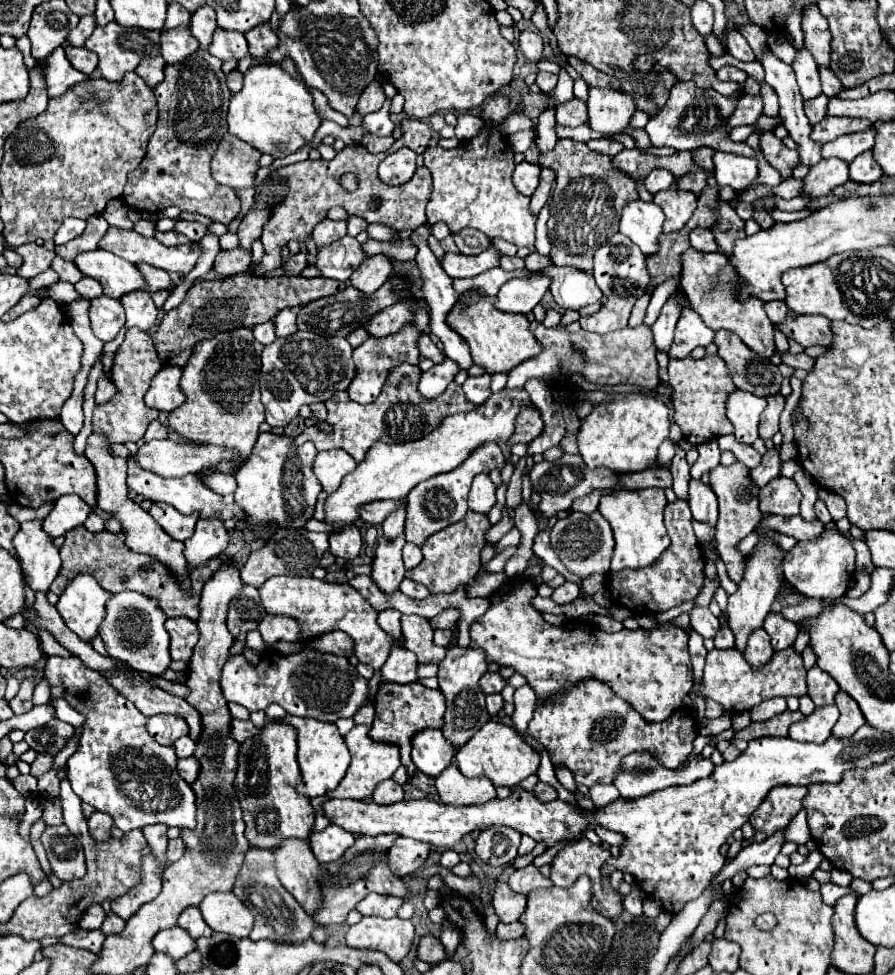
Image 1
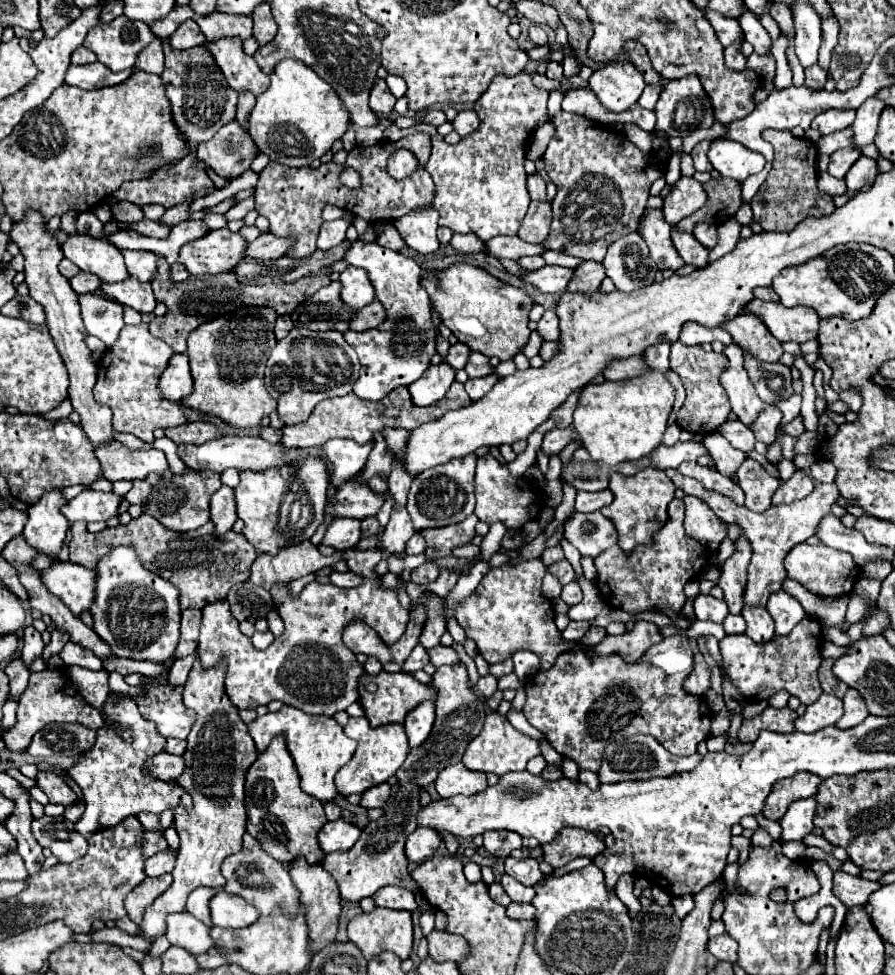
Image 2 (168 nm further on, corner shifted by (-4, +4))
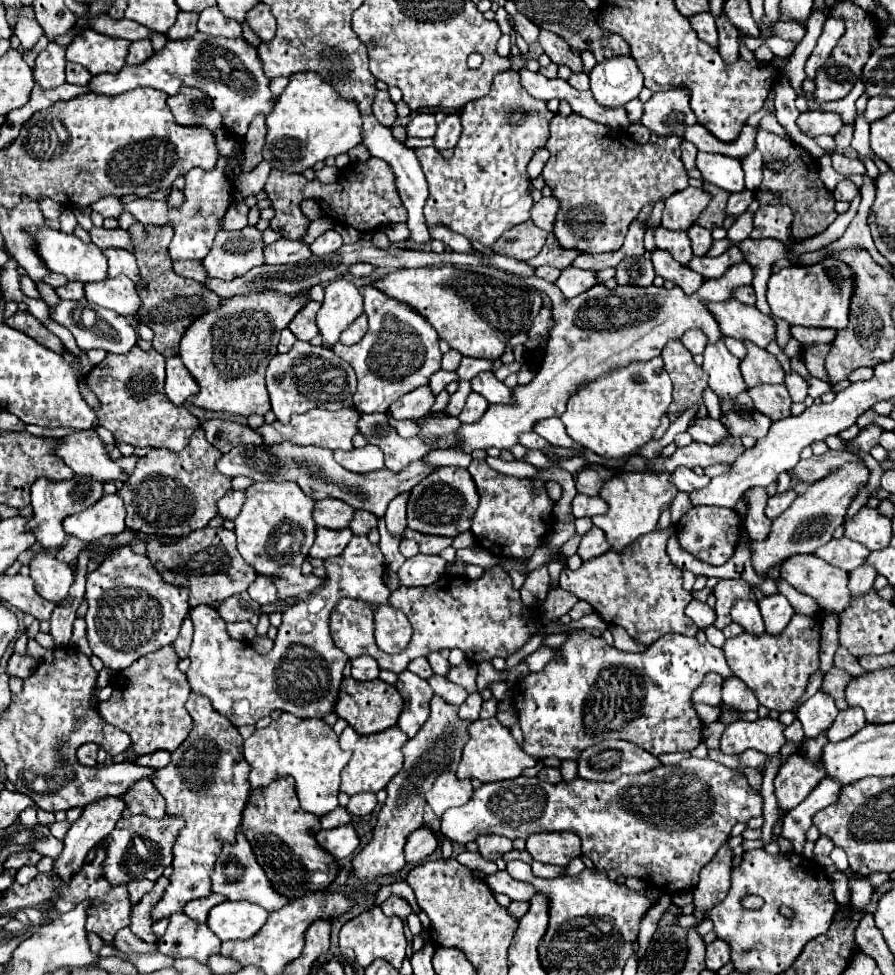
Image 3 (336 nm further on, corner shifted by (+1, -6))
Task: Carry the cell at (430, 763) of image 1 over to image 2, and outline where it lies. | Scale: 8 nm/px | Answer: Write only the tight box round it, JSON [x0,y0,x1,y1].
[404,700,434,746]

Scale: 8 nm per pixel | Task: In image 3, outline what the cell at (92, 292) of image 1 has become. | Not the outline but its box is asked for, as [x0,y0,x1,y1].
[55,282,83,300]

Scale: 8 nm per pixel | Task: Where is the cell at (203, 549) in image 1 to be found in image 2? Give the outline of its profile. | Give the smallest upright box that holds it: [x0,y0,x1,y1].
[210,486,236,536]

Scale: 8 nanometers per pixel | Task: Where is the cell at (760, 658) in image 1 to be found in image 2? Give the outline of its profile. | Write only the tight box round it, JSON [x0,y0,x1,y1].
[742,606,774,642]

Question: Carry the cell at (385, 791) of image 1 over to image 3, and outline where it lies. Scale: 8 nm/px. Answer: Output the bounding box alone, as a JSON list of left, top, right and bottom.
[347,792,377,816]

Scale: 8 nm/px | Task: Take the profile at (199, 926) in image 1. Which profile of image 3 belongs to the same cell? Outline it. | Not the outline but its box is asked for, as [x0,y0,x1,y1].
[183,894,225,924]

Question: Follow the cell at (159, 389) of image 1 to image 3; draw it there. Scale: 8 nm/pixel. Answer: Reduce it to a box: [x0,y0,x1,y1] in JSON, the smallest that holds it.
[165,356,199,406]

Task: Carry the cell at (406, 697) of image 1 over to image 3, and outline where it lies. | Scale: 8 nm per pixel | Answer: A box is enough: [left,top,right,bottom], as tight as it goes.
[335,678,403,734]

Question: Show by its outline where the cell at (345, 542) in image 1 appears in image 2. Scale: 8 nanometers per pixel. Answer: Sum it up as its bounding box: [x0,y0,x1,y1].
[322,518,362,550]

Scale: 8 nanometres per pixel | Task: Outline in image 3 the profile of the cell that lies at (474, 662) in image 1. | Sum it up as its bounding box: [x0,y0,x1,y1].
[349,696,469,882]

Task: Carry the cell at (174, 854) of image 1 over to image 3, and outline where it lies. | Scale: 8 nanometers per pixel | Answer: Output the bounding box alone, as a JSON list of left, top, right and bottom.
[127,878,155,904]

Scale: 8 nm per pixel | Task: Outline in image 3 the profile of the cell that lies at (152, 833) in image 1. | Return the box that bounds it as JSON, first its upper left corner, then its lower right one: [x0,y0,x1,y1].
[123,780,165,818]

